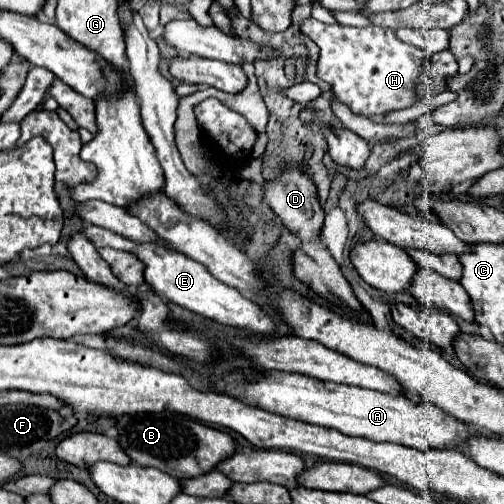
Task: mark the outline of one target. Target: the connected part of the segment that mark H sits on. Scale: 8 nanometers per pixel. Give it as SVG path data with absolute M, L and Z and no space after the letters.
M309 17L301 23L301 31L321 49L317 75L331 85L331 91L339 97L339 101L349 105L353 113L373 117L377 113L407 109L419 103L415 85L421 77L427 55L421 49L397 39L393 29L379 25L327 25Z

